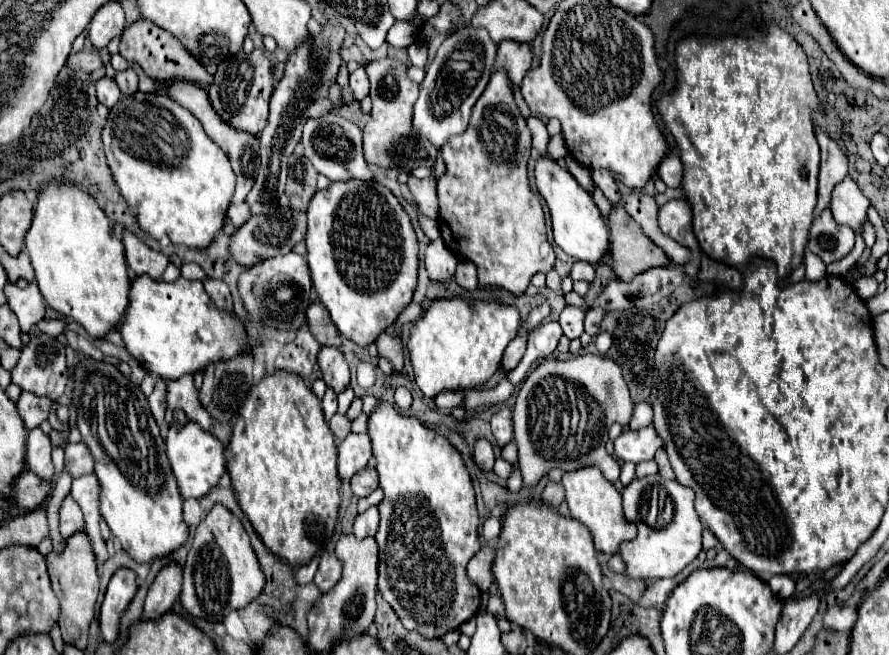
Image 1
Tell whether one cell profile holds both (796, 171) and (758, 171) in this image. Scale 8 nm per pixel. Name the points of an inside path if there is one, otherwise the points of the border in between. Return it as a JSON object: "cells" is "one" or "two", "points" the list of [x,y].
{"cells":"one","points":[[777,170]]}

